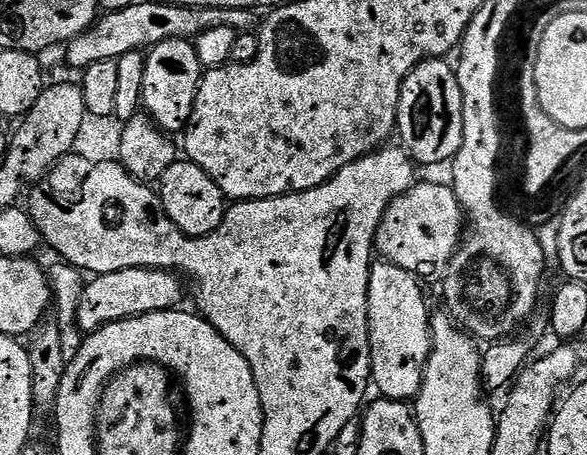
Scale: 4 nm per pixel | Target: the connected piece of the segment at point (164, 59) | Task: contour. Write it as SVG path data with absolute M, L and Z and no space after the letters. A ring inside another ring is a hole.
M172 39L155 45L146 53L141 108L158 128L171 135L181 134L185 130L200 91L203 72L198 50L189 41Z

